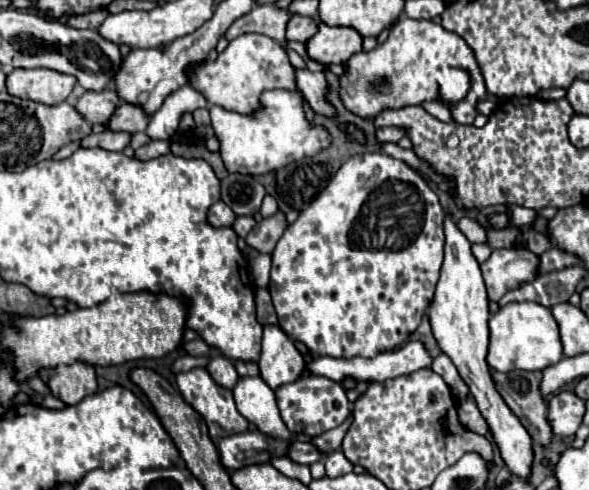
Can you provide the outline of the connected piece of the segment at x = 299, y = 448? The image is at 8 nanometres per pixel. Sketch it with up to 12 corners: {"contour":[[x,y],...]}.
{"contour":[[295,441],[287,457],[295,463],[311,465],[323,455],[309,441]]}

